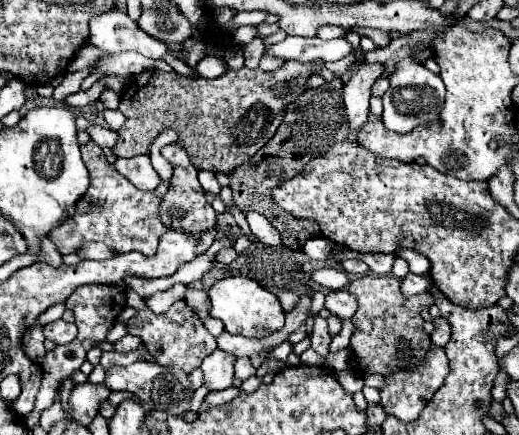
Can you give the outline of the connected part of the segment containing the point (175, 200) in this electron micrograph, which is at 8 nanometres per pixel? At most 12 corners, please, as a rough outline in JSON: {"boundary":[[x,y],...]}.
{"boundary":[[165,145],[173,165],[161,221],[203,233],[217,219],[187,153]]}

